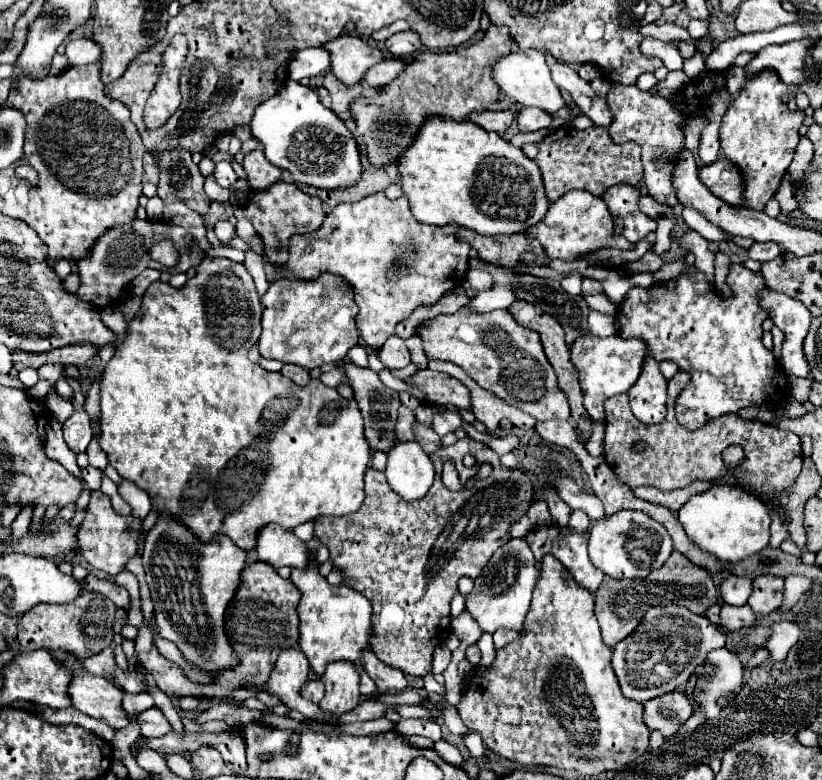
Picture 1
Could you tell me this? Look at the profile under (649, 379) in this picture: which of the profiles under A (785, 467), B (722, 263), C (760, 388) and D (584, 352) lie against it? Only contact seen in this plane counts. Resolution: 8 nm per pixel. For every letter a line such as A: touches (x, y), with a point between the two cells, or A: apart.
A: touches (642, 421)
B: apart
C: touches (654, 358)
D: touches (640, 373)

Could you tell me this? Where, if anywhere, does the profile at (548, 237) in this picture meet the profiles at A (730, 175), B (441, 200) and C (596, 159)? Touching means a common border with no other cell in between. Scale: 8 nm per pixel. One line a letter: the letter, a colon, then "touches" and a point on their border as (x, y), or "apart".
A: apart
B: touches (540, 220)
C: touches (577, 189)

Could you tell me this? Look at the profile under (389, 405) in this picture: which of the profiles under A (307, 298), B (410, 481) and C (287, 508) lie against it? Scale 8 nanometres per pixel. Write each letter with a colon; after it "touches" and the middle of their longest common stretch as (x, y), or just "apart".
A: touches (333, 363)
B: touches (394, 446)
C: touches (363, 425)

